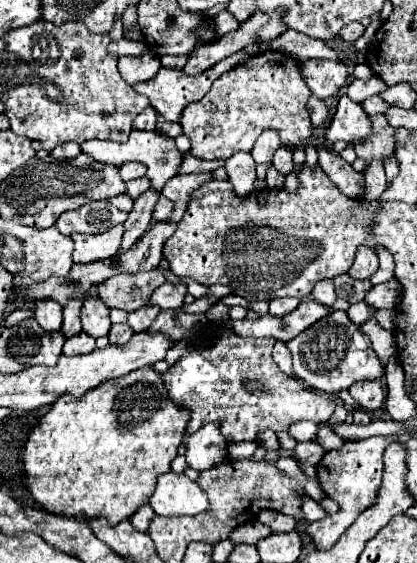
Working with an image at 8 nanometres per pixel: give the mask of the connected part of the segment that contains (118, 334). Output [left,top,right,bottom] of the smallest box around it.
[109,324,135,346]

